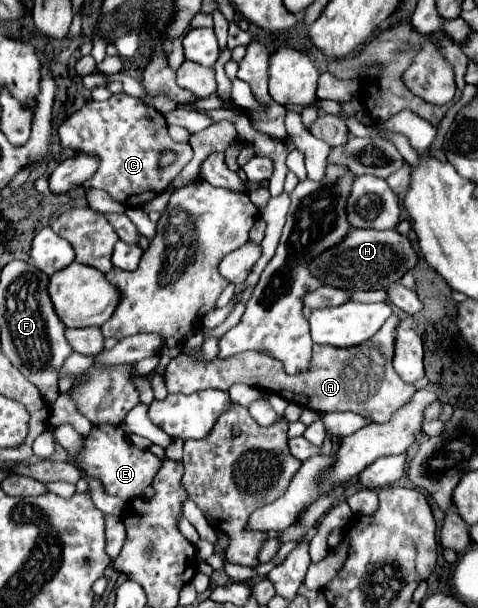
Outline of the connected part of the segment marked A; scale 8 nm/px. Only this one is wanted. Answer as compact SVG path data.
M390 315L390 319L382 325L382 329L368 339L366 343L360 343L358 347L326 347L326 345L314 345L310 371L302 371L298 375L286 375L282 363L278 359L270 359L268 355L246 351L242 355L230 357L230 359L212 359L212 361L200 361L190 355L180 353L174 357L166 367L166 387L168 393L184 393L190 395L194 391L202 389L222 389L228 391L234 383L244 383L250 387L266 389L272 393L280 393L284 399L294 401L308 409L322 409L322 411L352 411L360 413L364 417L370 417L374 423L386 423L390 421L390 415L398 411L398 407L404 407L410 401L410 395L414 395L414 385L406 385L400 381L392 367L394 359L394 331L398 329L400 319L398 315Z

